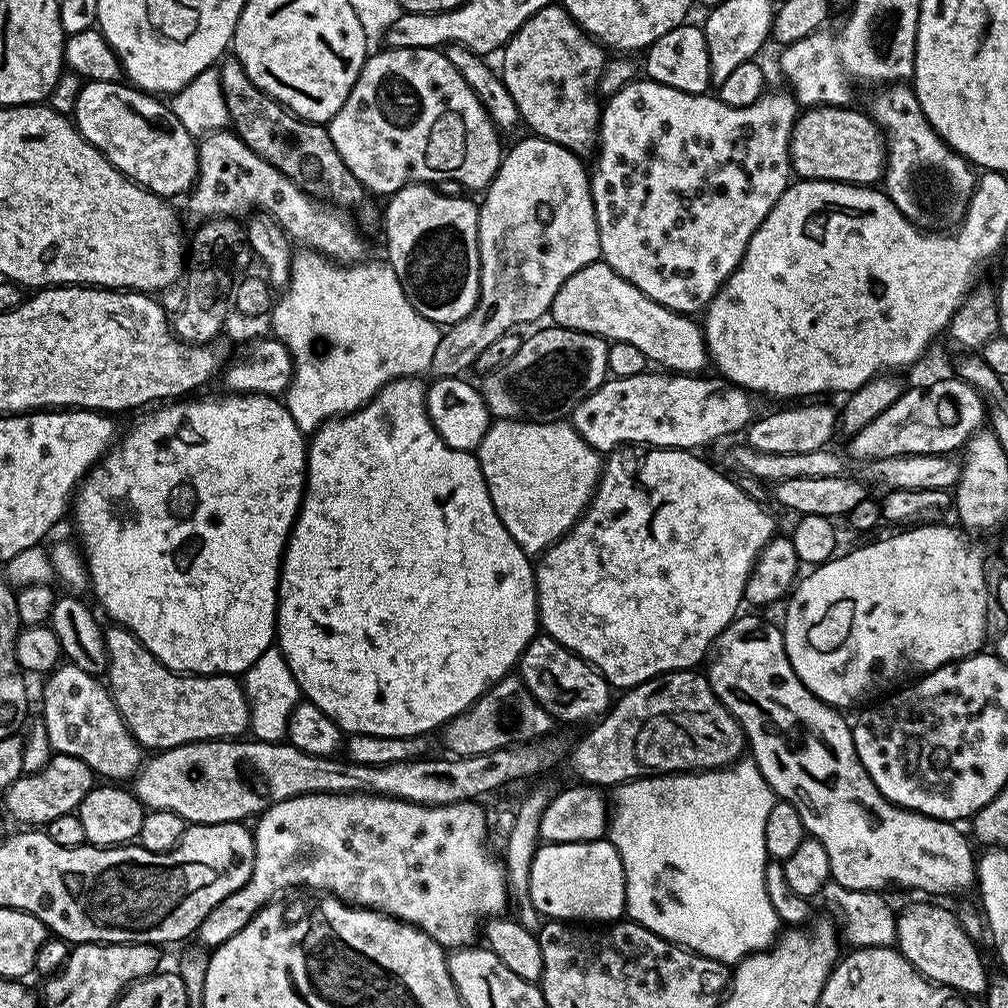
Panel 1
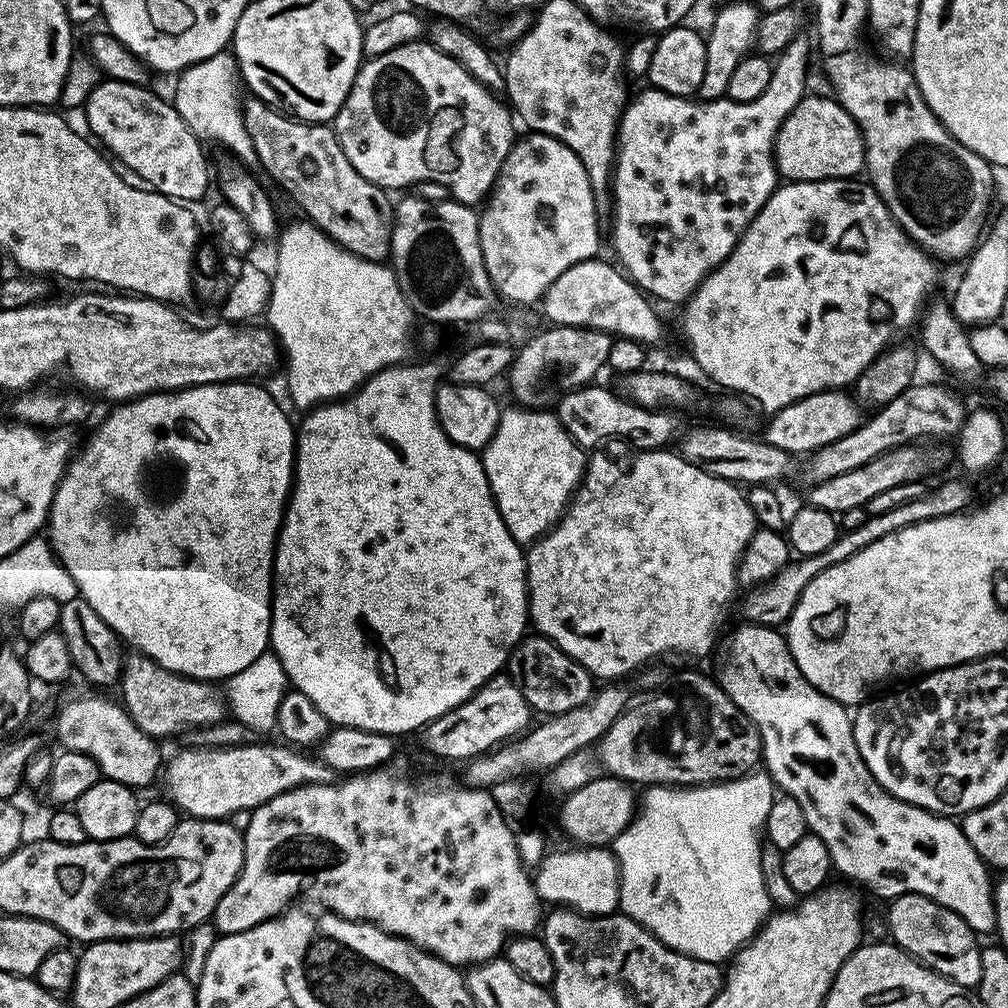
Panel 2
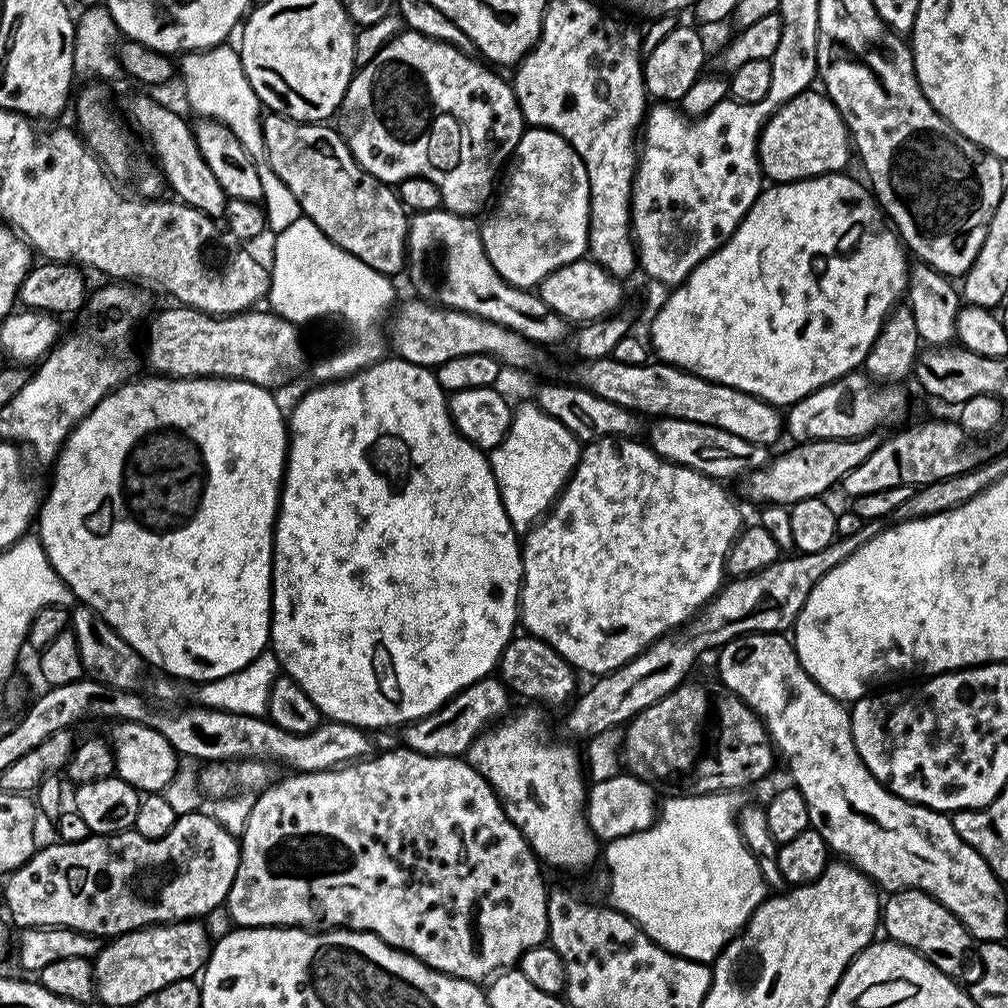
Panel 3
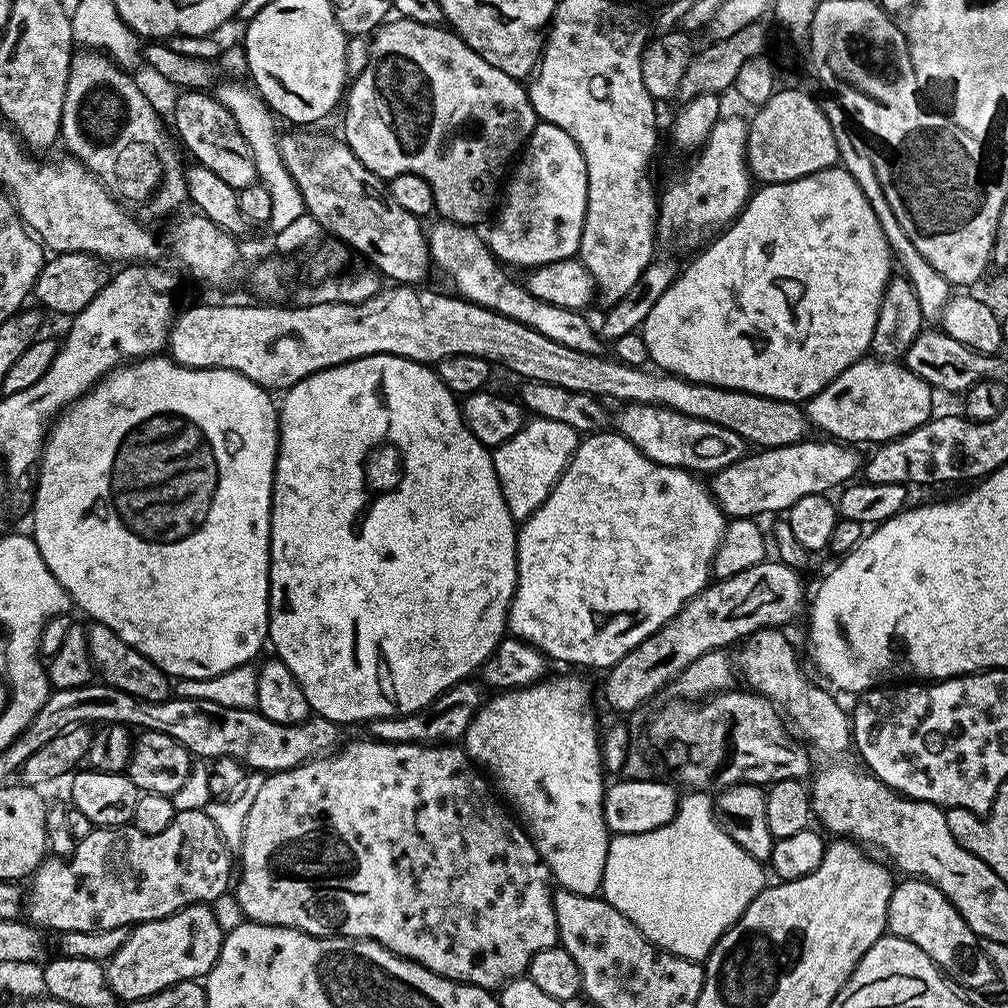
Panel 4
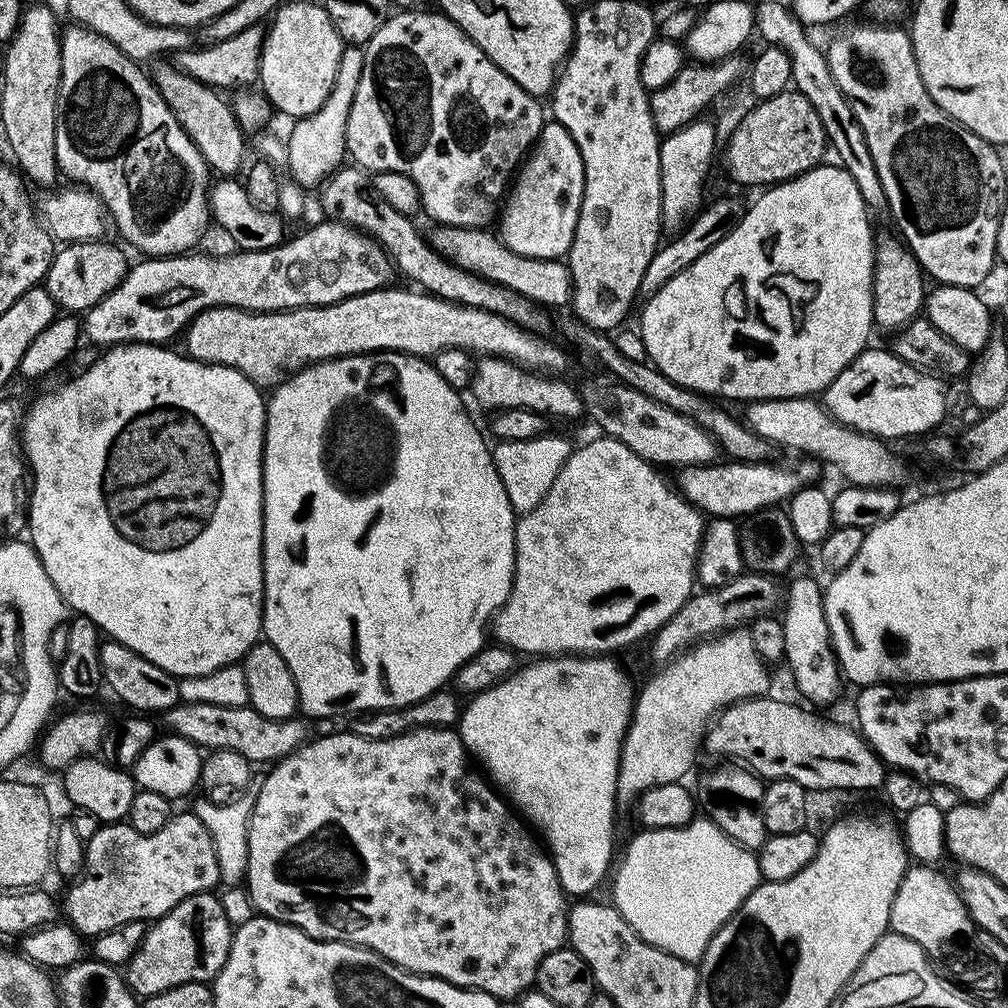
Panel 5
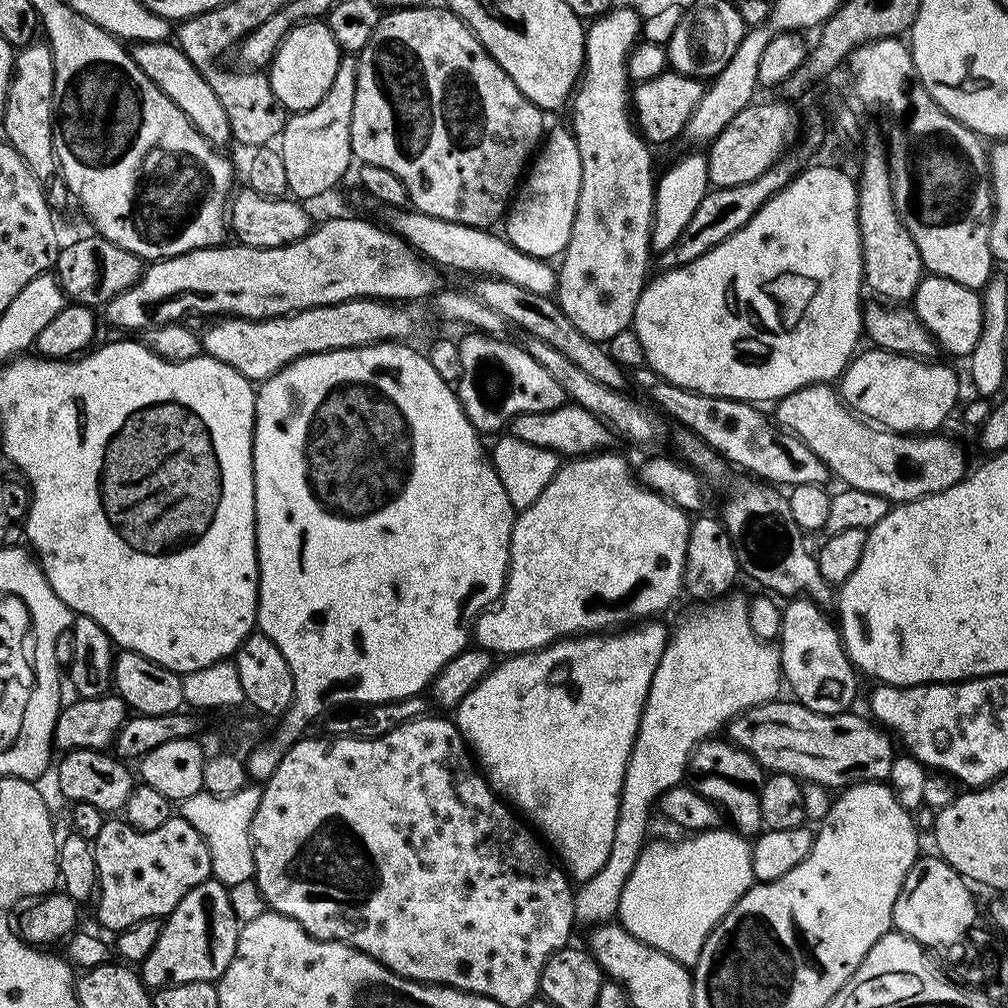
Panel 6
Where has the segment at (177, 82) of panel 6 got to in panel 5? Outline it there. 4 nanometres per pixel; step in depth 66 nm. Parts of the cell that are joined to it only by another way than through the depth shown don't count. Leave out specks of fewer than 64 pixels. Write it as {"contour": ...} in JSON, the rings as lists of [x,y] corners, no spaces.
{"contour":[[[160,62],[156,69],[151,69],[150,75],[155,83],[156,89],[162,94],[166,106],[178,118],[182,130],[198,146],[202,158],[207,162],[213,173],[224,178],[232,178],[237,175],[236,171],[243,169],[246,164],[244,160],[244,139],[246,133],[236,121],[236,115],[232,112],[232,105],[226,99],[223,100],[221,93],[208,84],[198,82],[190,78],[182,70],[175,68],[170,62]]]}

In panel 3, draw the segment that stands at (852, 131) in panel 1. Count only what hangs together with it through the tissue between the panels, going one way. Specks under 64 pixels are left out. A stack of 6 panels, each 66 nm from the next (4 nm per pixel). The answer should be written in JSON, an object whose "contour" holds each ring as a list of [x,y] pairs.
{"contour":[[[809,90],[790,98],[760,131],[760,170],[769,181],[778,184],[828,176],[831,172],[843,173],[851,156],[853,159],[854,145],[846,122],[834,102],[820,90]]]}

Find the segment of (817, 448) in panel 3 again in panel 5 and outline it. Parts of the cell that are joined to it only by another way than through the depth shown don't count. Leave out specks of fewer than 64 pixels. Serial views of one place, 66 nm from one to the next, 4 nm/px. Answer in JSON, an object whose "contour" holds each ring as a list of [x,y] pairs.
{"contour":[[[801,459],[801,464],[772,464],[766,460],[734,460],[728,464],[686,464],[674,476],[674,484],[681,496],[700,509],[708,518],[751,517],[765,508],[775,508],[792,499],[799,488],[812,486],[820,476],[821,465],[815,459]]]}

